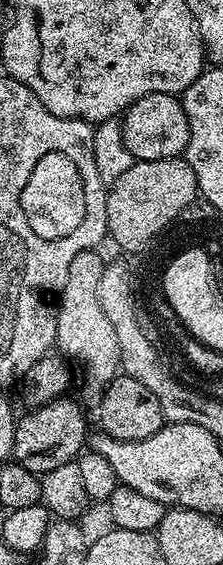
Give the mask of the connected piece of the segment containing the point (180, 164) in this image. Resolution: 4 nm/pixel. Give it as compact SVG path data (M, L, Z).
M186 159L136 160L133 166L129 166L129 170L125 170L125 174L121 174L121 178L114 180L107 188L107 235L110 243L115 243L123 252L139 252L143 247L146 249L159 235L163 224L177 218L181 210L197 195L197 178L187 165Z

